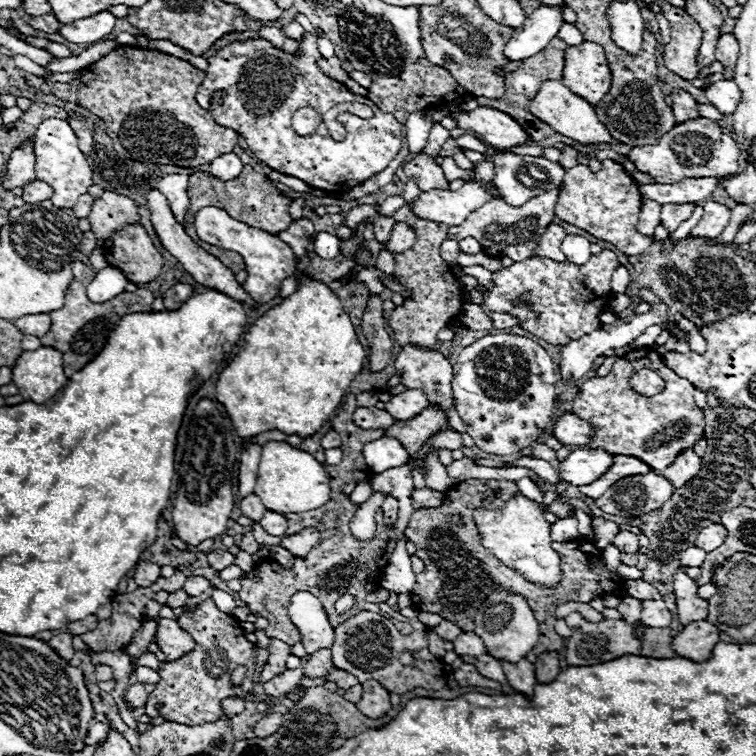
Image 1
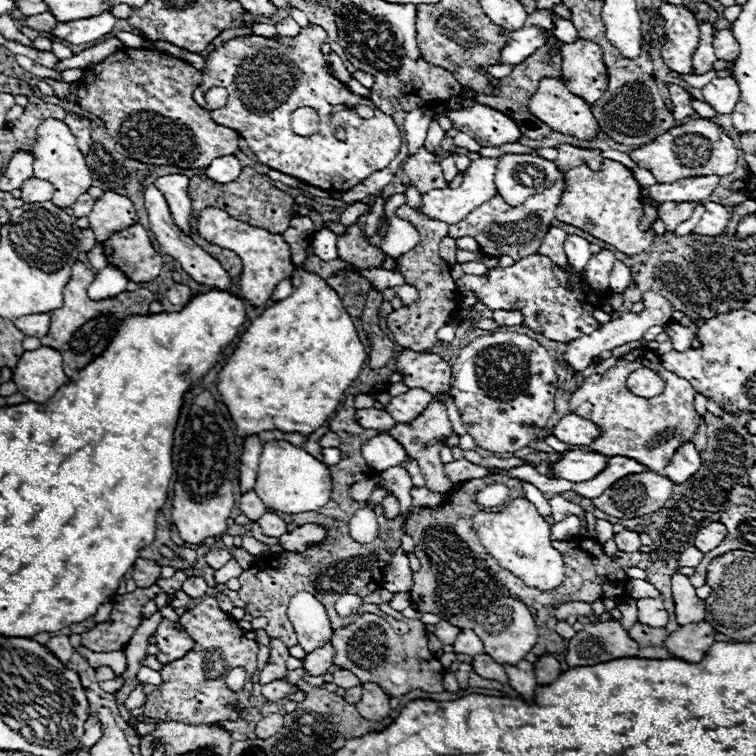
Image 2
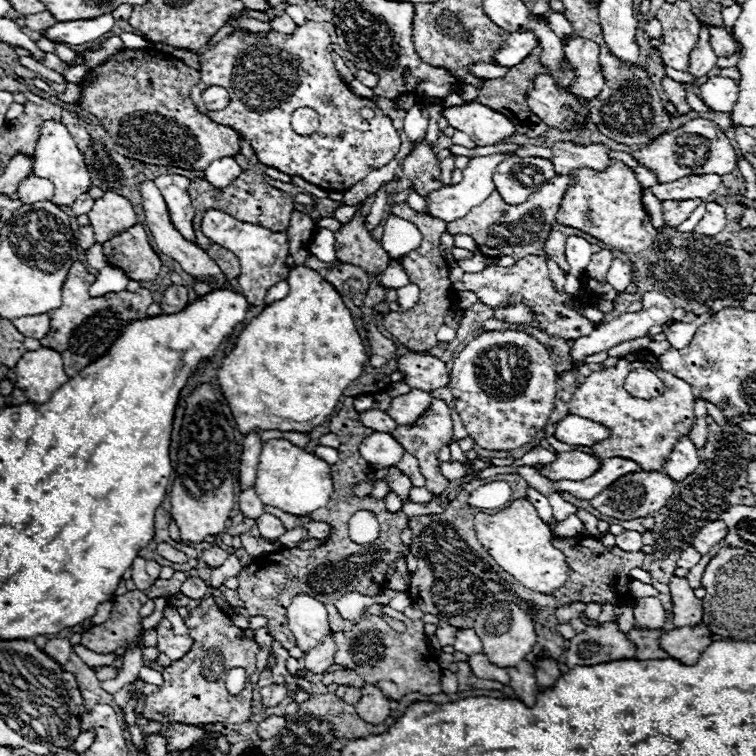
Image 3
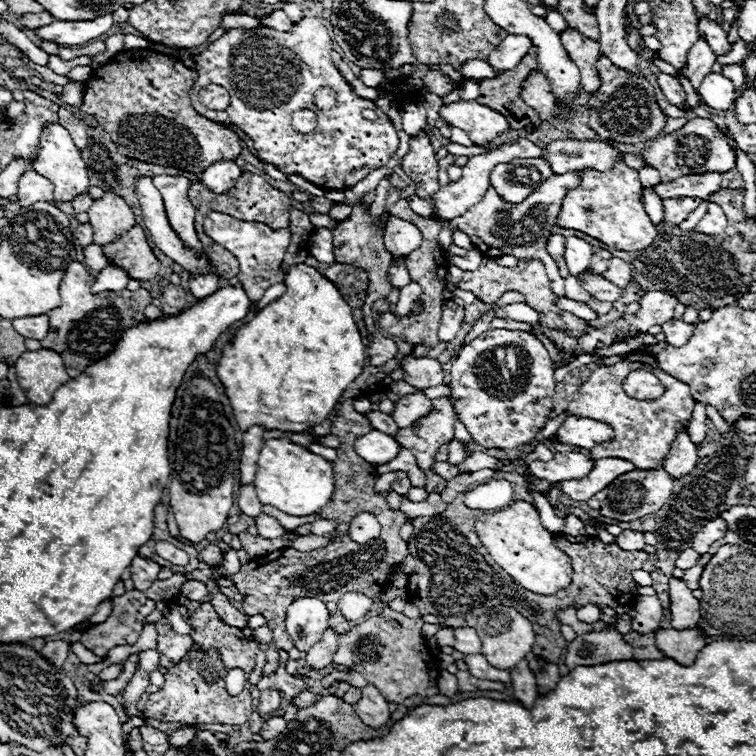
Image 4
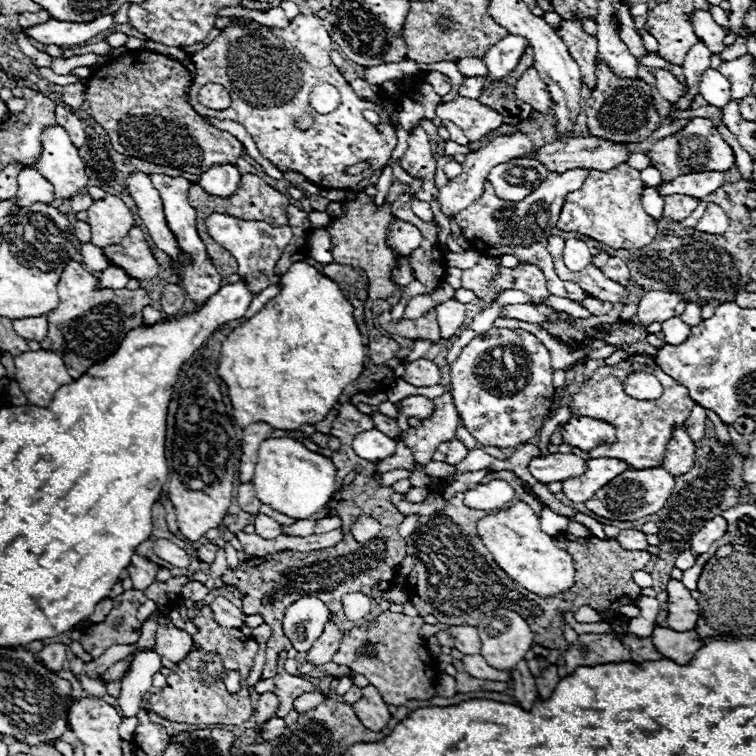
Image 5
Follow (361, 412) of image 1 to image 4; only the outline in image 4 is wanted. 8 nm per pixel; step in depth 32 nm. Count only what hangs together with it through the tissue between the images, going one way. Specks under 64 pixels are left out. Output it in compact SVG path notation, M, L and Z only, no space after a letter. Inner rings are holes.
M380 410L366 412L364 416L366 416L368 424L370 424L374 430L380 430L380 432L390 434L390 436L394 436L394 434L396 434L396 430L398 430L398 426L396 426L394 418L392 418L392 416L388 416L388 414L384 414L384 412L380 412Z

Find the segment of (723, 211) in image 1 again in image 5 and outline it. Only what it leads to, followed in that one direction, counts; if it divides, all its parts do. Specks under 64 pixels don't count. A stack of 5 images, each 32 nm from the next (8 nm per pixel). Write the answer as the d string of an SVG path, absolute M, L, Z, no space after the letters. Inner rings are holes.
M710 202L706 208L706 214L696 224L696 230L706 232L706 234L722 234L726 228L728 228L728 218L726 218L724 210L718 204Z

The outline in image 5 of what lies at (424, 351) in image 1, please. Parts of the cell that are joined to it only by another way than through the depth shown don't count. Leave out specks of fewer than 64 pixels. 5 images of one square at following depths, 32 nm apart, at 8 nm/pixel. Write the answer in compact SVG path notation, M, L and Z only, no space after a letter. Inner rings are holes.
M418 358L418 360L412 360L406 364L406 372L404 372L402 380L416 386L416 388L436 386L442 380L442 372L432 360Z

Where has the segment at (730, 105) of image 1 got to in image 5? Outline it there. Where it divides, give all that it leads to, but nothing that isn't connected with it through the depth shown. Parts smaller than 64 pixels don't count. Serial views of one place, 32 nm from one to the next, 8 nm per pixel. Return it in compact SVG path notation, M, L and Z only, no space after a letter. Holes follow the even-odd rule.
M708 68L700 82L700 96L714 108L724 108L732 96L730 96L730 82L724 78L718 70Z

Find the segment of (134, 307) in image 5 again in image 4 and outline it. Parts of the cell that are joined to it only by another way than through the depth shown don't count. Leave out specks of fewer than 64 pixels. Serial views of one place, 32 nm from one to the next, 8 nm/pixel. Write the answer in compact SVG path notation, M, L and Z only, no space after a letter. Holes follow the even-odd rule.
M72 262L66 270L66 278L62 280L62 306L50 310L50 330L42 342L42 348L66 348L60 352L68 376L80 376L84 368L98 362L106 354L112 352L118 338L122 338L124 330L130 324L144 320L144 308L152 302L148 290L140 288L136 292L122 290L110 294L90 294L90 286L94 284L94 276L84 268L82 262Z

